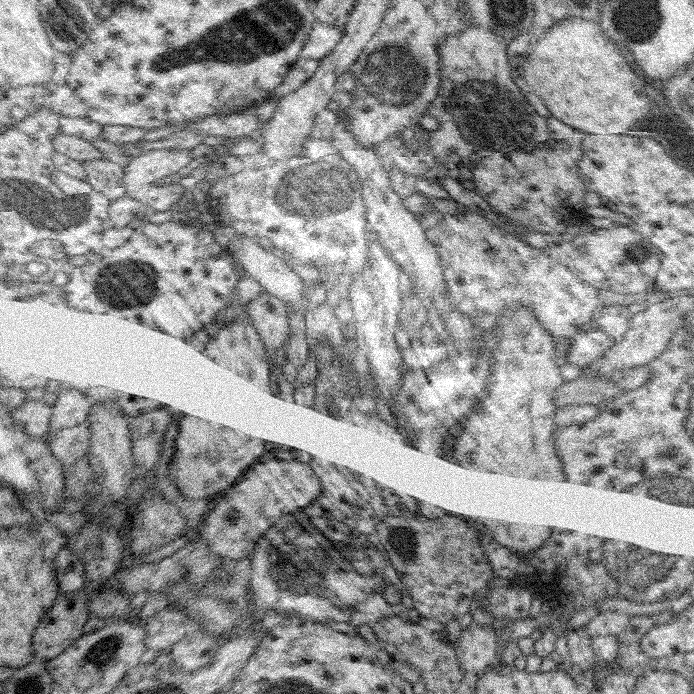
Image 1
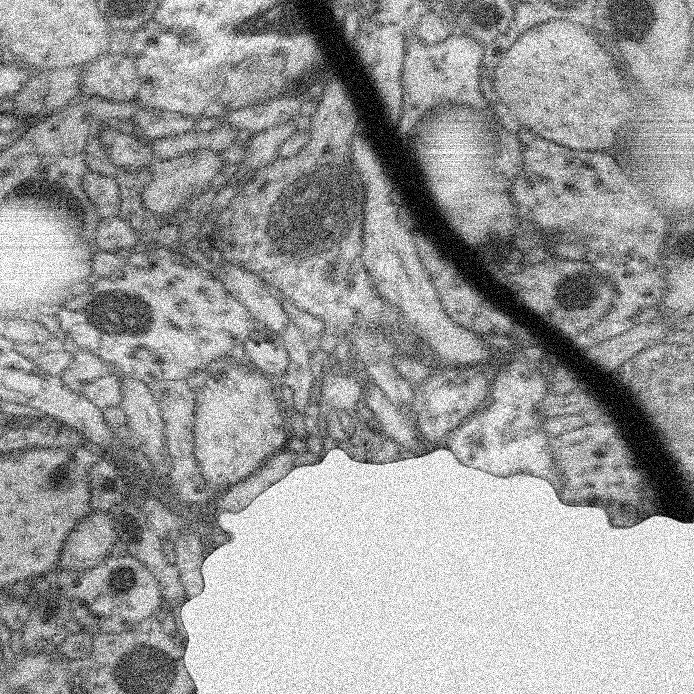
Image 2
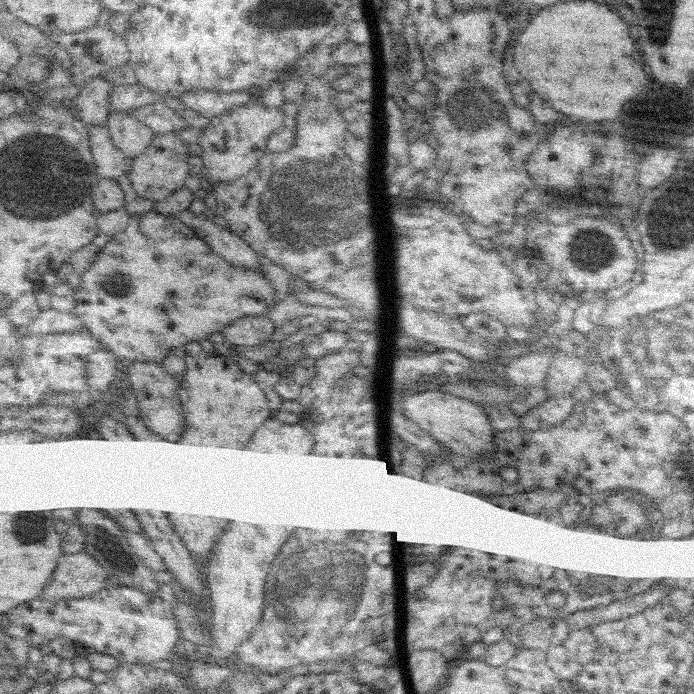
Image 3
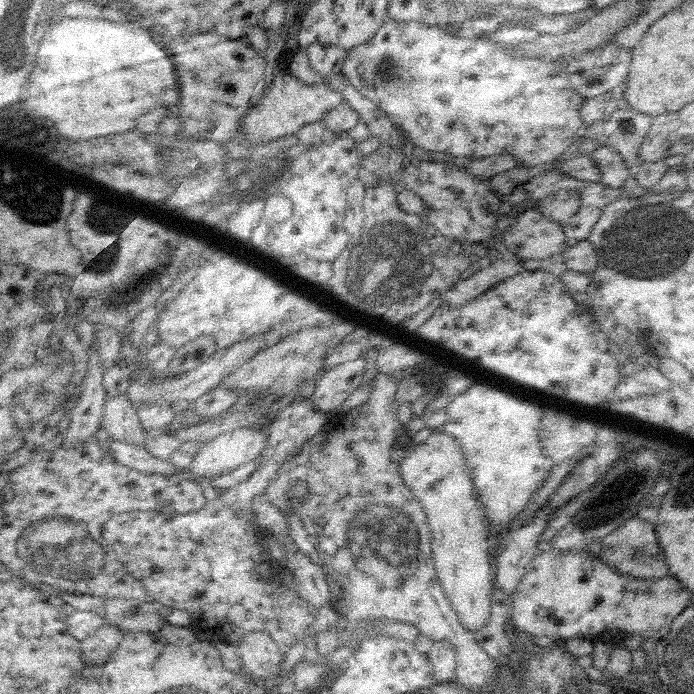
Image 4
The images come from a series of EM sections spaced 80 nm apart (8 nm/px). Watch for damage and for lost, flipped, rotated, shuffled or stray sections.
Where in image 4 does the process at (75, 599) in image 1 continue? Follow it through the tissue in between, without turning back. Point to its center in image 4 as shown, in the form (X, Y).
(630, 547)

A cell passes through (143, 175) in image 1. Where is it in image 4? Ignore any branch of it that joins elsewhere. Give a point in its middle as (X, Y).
(531, 237)

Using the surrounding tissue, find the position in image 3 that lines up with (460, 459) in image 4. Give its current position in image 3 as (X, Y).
(250, 441)

